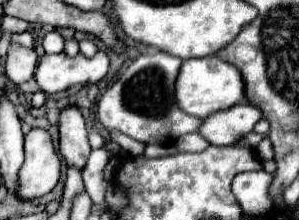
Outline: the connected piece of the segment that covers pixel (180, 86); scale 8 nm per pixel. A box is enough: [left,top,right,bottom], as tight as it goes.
[176,56,246,118]

